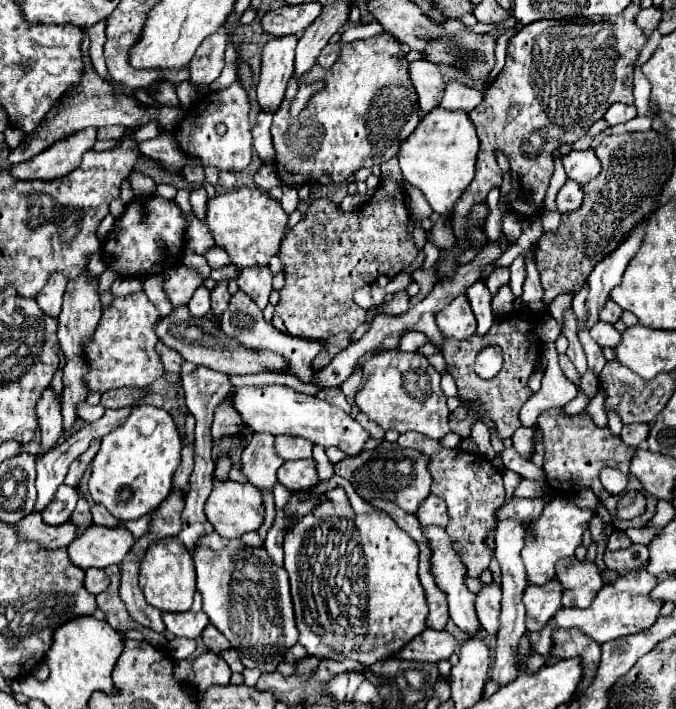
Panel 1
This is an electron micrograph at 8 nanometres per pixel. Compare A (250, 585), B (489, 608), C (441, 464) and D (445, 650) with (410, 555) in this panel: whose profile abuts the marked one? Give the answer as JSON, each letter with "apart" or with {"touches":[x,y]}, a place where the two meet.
{"A":{"touches":[292,602]},"B":"apart","C":"apart","D":{"touches":[409,641]}}

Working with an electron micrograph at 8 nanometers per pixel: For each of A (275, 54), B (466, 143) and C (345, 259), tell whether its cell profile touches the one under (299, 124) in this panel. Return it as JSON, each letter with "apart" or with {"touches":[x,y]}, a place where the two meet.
{"A":{"touches":[284,95]},"B":{"touches":[408,137]},"C":{"touches":[388,159]}}

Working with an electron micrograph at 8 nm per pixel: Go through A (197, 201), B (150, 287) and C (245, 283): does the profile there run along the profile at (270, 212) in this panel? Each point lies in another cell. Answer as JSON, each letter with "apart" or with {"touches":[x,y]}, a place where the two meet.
{"A":{"touches":[206,210]},"B":"apart","C":{"touches":[254,266]}}

